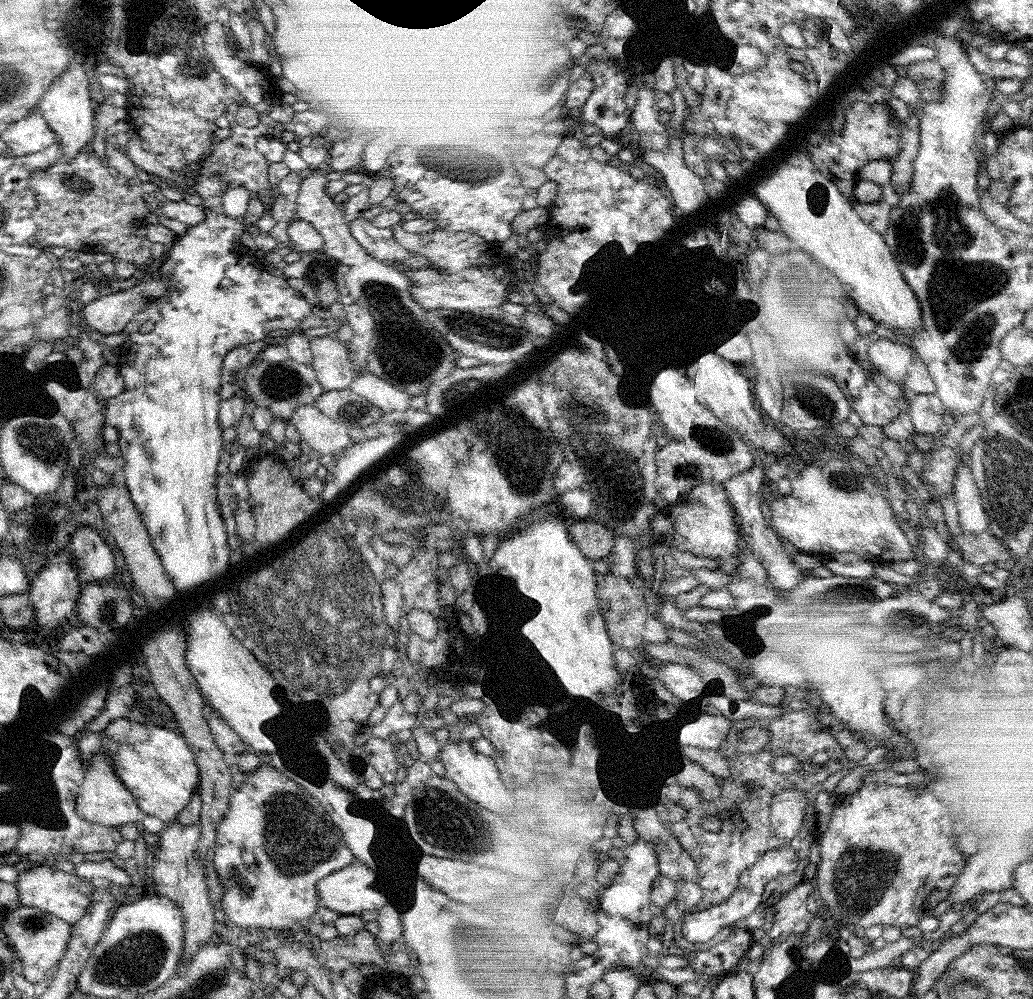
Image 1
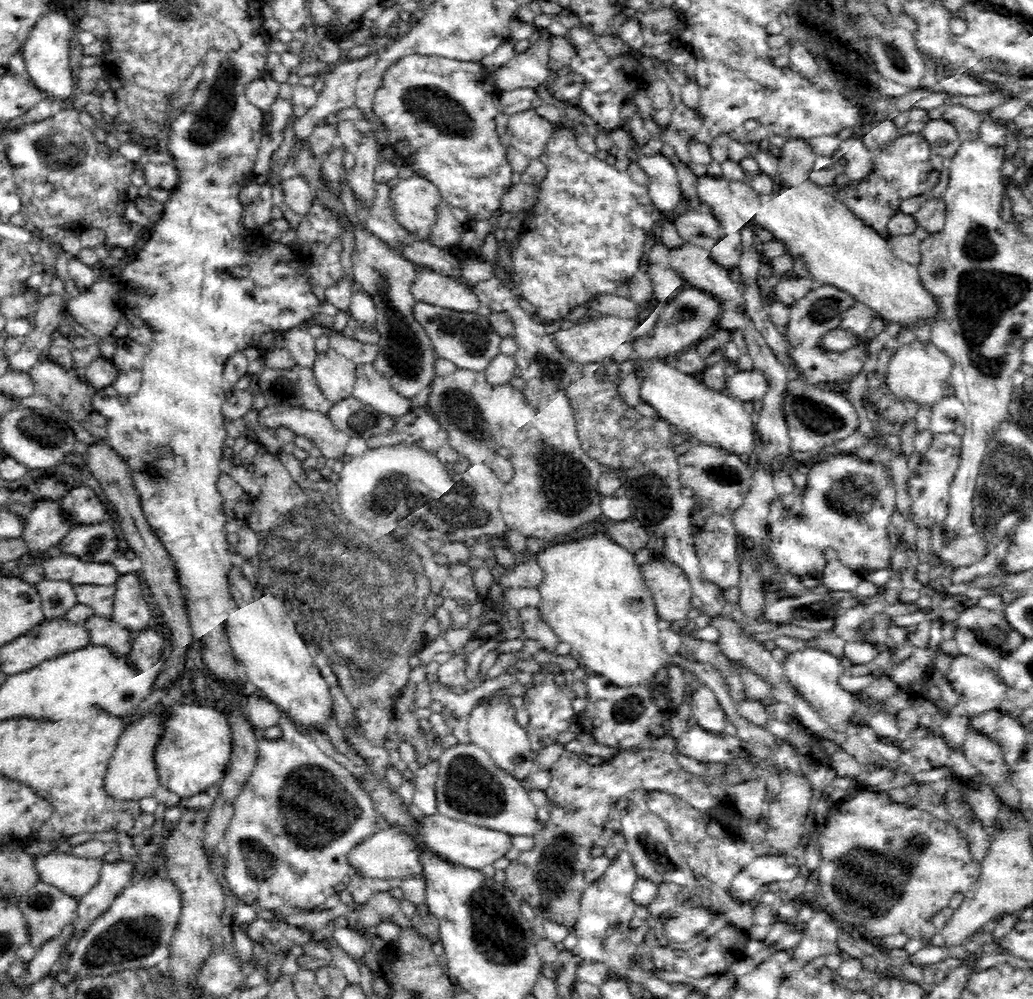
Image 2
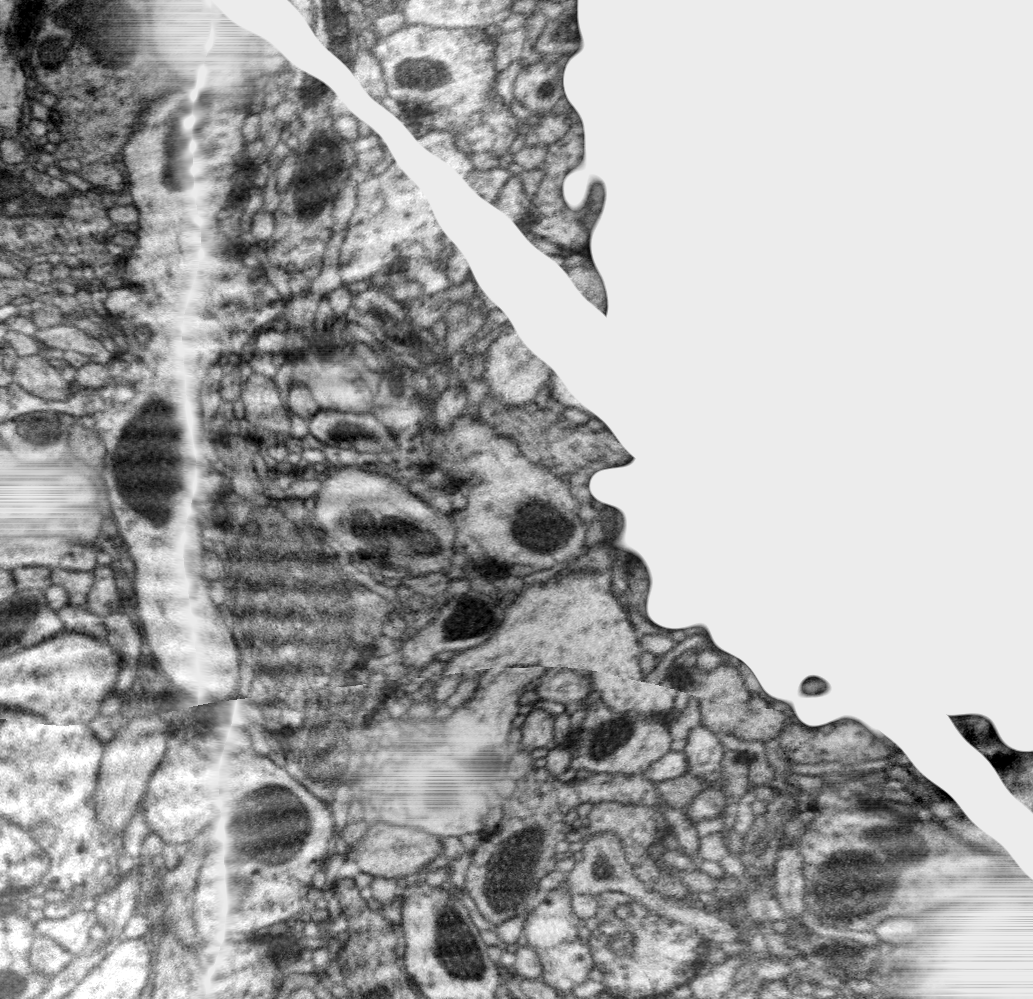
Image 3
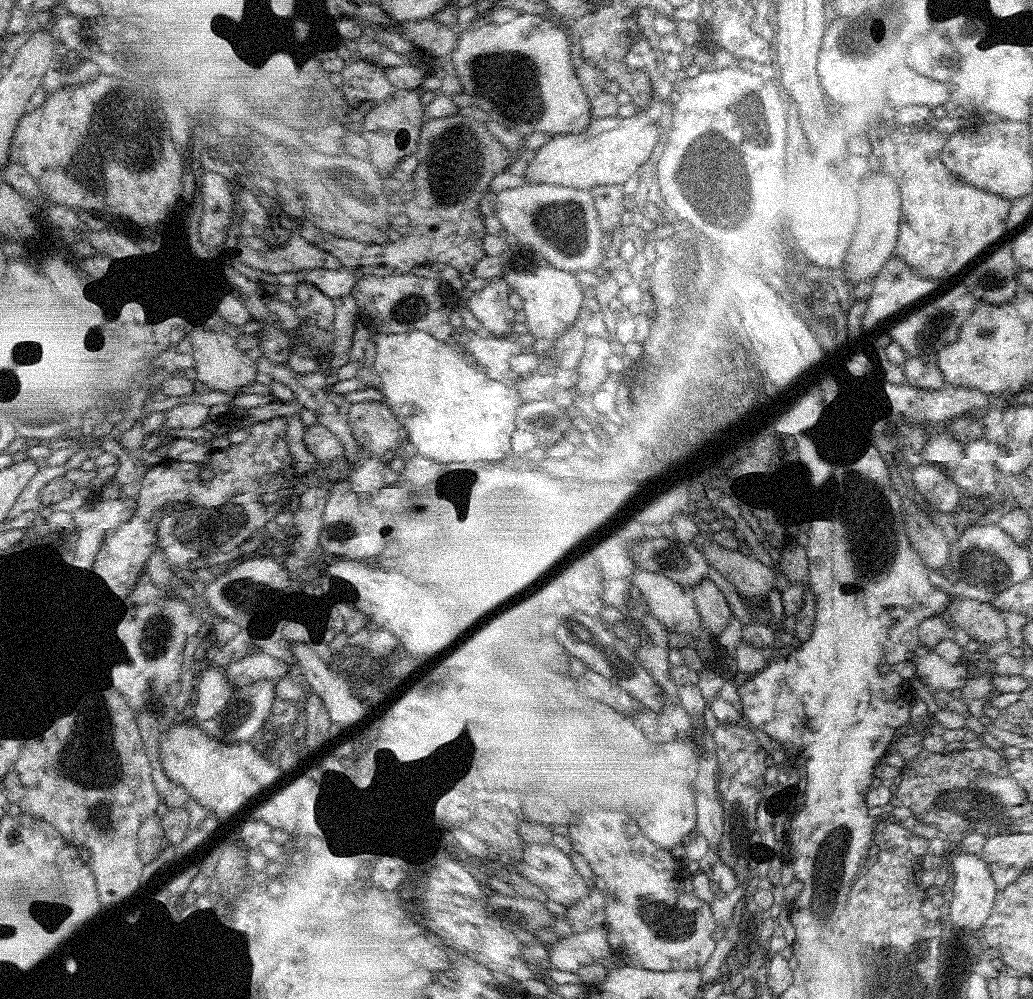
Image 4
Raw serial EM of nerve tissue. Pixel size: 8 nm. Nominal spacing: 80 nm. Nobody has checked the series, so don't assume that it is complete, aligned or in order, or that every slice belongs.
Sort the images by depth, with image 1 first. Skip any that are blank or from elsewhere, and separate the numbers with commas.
1, 2, 4, 3

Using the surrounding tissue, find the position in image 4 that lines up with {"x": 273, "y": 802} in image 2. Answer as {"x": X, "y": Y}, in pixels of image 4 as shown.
{"x": 747, "y": 186}

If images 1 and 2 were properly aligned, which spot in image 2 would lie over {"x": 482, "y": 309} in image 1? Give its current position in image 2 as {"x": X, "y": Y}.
{"x": 463, "y": 305}

